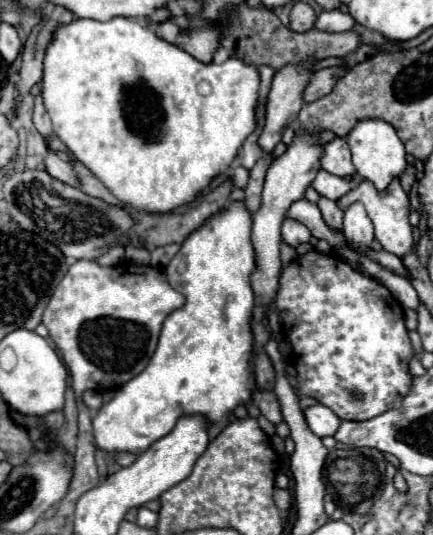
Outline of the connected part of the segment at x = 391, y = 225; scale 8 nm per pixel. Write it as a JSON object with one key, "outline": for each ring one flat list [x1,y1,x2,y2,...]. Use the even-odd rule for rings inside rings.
{"outline":[[394,179,386,191,376,191,376,187,372,187,372,183,362,181,358,187,354,187,352,191,348,191,344,197,340,197,336,203,340,209,348,209,352,203,362,201,368,217,372,219,372,223,376,223,376,233,378,233,378,243,386,245,388,253,408,253,412,249,412,225,408,223,408,215,410,215,410,203,408,203,408,195,402,191,400,181]]}

